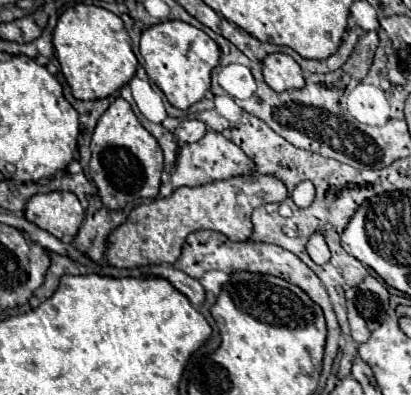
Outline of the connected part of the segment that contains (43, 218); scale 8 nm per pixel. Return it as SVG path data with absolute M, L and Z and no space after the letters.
M72 192L36 194L26 204L24 214L26 220L48 230L56 238L62 238L64 234L74 236L84 222L84 208Z

